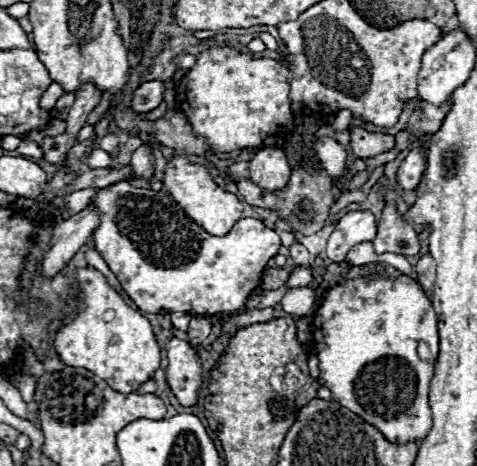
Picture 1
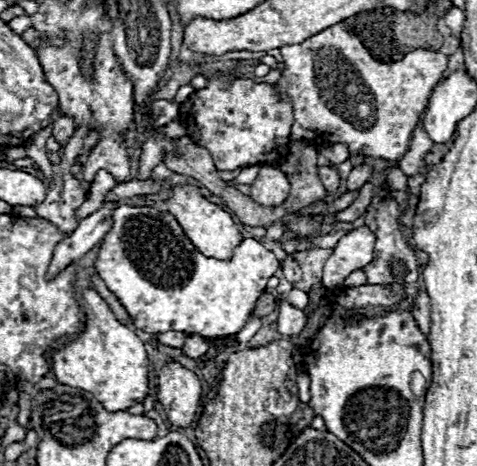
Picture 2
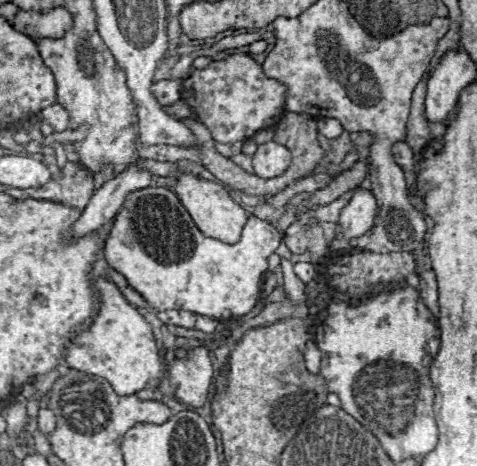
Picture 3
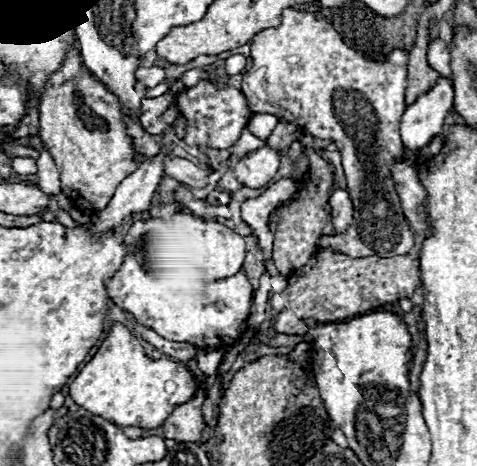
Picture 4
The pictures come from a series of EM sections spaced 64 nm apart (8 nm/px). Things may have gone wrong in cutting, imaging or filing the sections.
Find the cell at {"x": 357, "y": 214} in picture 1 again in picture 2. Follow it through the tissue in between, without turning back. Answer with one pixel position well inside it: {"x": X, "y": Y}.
{"x": 353, "y": 253}

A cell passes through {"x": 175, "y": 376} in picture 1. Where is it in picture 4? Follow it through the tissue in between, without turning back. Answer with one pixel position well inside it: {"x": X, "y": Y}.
{"x": 186, "y": 423}

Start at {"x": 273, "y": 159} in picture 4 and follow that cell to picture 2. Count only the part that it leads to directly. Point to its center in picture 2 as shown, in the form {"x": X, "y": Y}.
{"x": 272, "y": 189}

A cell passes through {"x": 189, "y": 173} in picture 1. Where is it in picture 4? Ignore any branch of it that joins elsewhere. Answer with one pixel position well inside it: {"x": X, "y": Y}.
{"x": 207, "y": 244}

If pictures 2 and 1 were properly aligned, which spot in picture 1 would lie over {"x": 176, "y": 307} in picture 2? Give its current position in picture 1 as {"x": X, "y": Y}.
{"x": 181, "y": 287}

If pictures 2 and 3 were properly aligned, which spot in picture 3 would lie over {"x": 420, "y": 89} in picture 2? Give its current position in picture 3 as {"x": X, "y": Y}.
{"x": 416, "y": 59}

